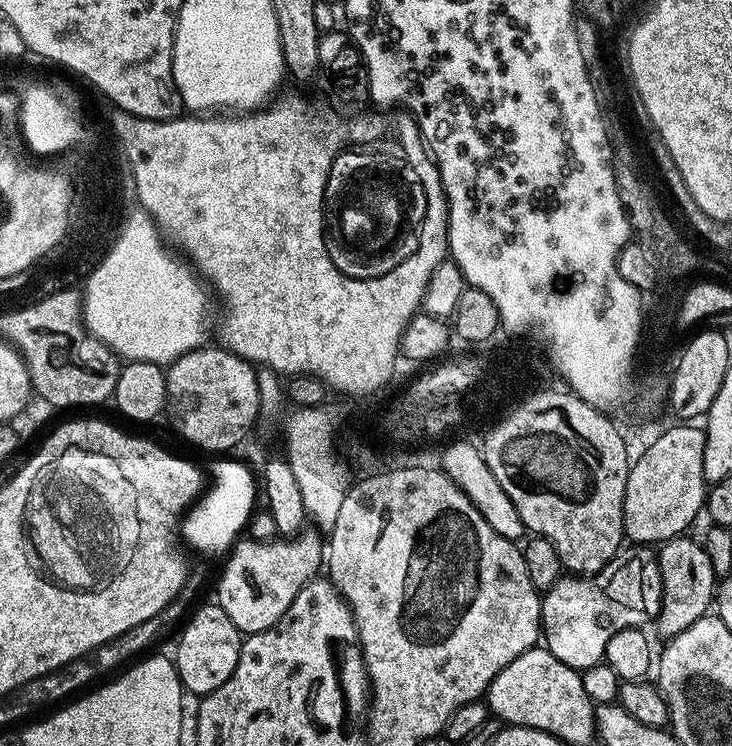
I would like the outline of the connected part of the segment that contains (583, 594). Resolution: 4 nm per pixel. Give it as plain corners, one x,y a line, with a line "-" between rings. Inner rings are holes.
579,574
561,575
556,584
543,593
540,601
540,623
542,625
543,643
548,651
554,654
554,658
566,662
566,666
577,670
592,668
596,663
599,665
604,659
606,642
610,642
610,638
614,638
614,634
620,627
627,625
631,620
643,620
644,623
648,624
644,616
640,616
640,612
634,612
630,606
620,608
615,594
610,589
603,588
596,580
599,579
585,578

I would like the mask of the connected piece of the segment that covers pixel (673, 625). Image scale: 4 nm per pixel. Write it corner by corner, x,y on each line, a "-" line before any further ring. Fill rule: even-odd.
676,536
659,547
657,561
661,574
660,605
654,620
663,639
671,639
698,618
707,615
715,597
716,577
714,566
707,552
690,536

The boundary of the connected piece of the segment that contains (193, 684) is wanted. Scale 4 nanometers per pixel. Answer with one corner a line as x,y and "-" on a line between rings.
211,603
202,605
200,609
197,607
187,617
183,625
184,633
176,644
174,655
176,673
180,675
185,693
192,695
193,692
196,698
203,698
209,692
218,690
218,686
222,686
222,682
234,674
242,643
242,633
234,626
234,622
230,622
226,610
222,610
219,603

